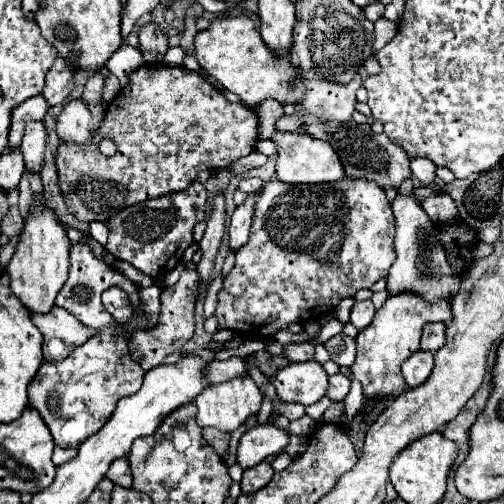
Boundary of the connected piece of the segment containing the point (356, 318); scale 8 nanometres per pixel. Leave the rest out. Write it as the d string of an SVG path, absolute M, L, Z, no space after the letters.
M372 300L356 302L356 304L352 306L352 312L350 312L350 322L352 322L358 330L364 330L364 328L372 322L374 312L376 312L376 308L374 308Z

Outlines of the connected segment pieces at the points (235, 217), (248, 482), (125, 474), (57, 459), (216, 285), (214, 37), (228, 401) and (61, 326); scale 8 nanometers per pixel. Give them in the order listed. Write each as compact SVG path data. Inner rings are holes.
M262 190L248 194L246 202L240 204L232 214L232 222L230 222L230 228L228 228L232 250L238 250L248 240L248 232L250 232L250 226L252 226L252 216L254 216L254 206L260 198L260 192Z
M260 462L254 468L244 470L244 476L242 476L242 482L240 482L242 494L252 494L252 492L262 490L272 480L272 474L274 474L274 470L268 462Z
M118 458L118 460L114 460L106 476L108 476L116 486L132 488L132 474L130 474L130 466L128 466L128 458Z
M56 446L56 448L54 448L54 454L52 454L52 462L54 462L56 466L60 466L60 464L64 464L64 462L70 462L70 458L74 458L76 454L78 454L76 448L60 448L60 446Z
M219 274L212 282L209 287L208 294L204 302L204 315L209 318L214 315L217 306L217 295L222 288L223 278Z
M248 16L214 18L204 32L196 34L194 44L200 68L218 80L228 92L238 94L248 106L260 104L268 98L274 98L282 104L292 104L294 96L302 94L302 78L296 76L290 60L274 64L274 56L270 56L270 50L266 44L262 44L256 22Z
M248 376L246 380L228 380L222 384L212 384L212 388L206 388L206 392L196 396L196 406L198 406L198 416L196 422L200 428L216 428L222 432L234 432L240 424L244 424L252 414L260 410L264 396L258 390L258 386L252 382Z
M54 306L46 314L30 312L30 320L38 326L44 336L44 358L46 360L64 360L74 348L82 346L96 332L82 326L70 312L60 306Z

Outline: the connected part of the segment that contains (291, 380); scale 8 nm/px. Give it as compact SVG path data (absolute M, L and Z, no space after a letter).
M316 360L292 362L274 376L274 388L280 400L308 406L326 394L328 374Z

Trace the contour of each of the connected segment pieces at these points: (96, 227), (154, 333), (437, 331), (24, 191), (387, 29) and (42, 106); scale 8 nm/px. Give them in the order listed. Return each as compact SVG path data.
M92 222L90 224L90 236L100 242L100 244L106 244L108 240L108 226L104 222Z
M184 270L180 280L174 286L162 290L158 324L146 332L138 332L138 336L134 336L134 340L128 340L130 356L134 362L138 362L142 366L142 370L150 370L150 368L162 364L166 356L182 350L184 342L192 338L192 334L194 334L194 288L196 286L198 286L196 270Z
M436 322L436 324L426 324L424 330L422 330L422 340L420 340L420 348L422 350L428 350L428 352L436 352L444 346L444 330L446 326L442 322Z
M26 168L24 174L22 174L22 180L20 180L20 186L18 186L18 190L20 190L18 208L20 208L22 216L26 216L26 208L30 208L30 192L40 192L40 188L42 188L40 174L30 170L30 168Z
M380 18L376 24L376 42L374 42L374 50L380 50L386 42L390 42L396 36L396 24L388 18Z
M32 96L26 102L18 104L12 108L12 122L10 122L10 134L8 134L8 148L16 150L22 142L22 134L24 134L24 126L28 120L42 120L44 114L48 112L48 104L44 100L44 96Z

